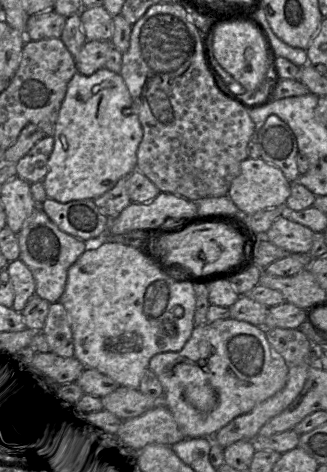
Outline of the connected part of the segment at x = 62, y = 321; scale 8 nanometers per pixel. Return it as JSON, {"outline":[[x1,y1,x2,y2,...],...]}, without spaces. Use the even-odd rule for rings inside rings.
{"outline":[[58,301,50,304,42,333,50,352,64,357,74,357,72,330,64,306]]}

